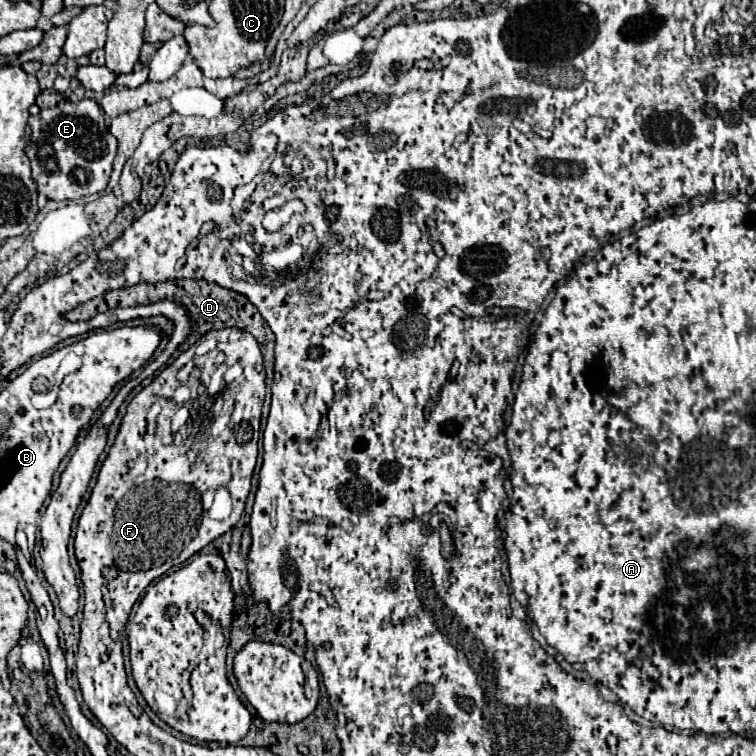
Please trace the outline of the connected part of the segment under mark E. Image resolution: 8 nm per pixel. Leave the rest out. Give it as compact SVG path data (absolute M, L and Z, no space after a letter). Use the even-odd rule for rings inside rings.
M92 98L80 102L66 100L56 108L42 110L38 116L30 116L28 136L32 144L26 146L26 154L32 164L32 178L38 186L38 194L46 196L48 200L76 200L88 194L98 194L108 186L118 142L108 132L108 126L104 122L104 110Z

